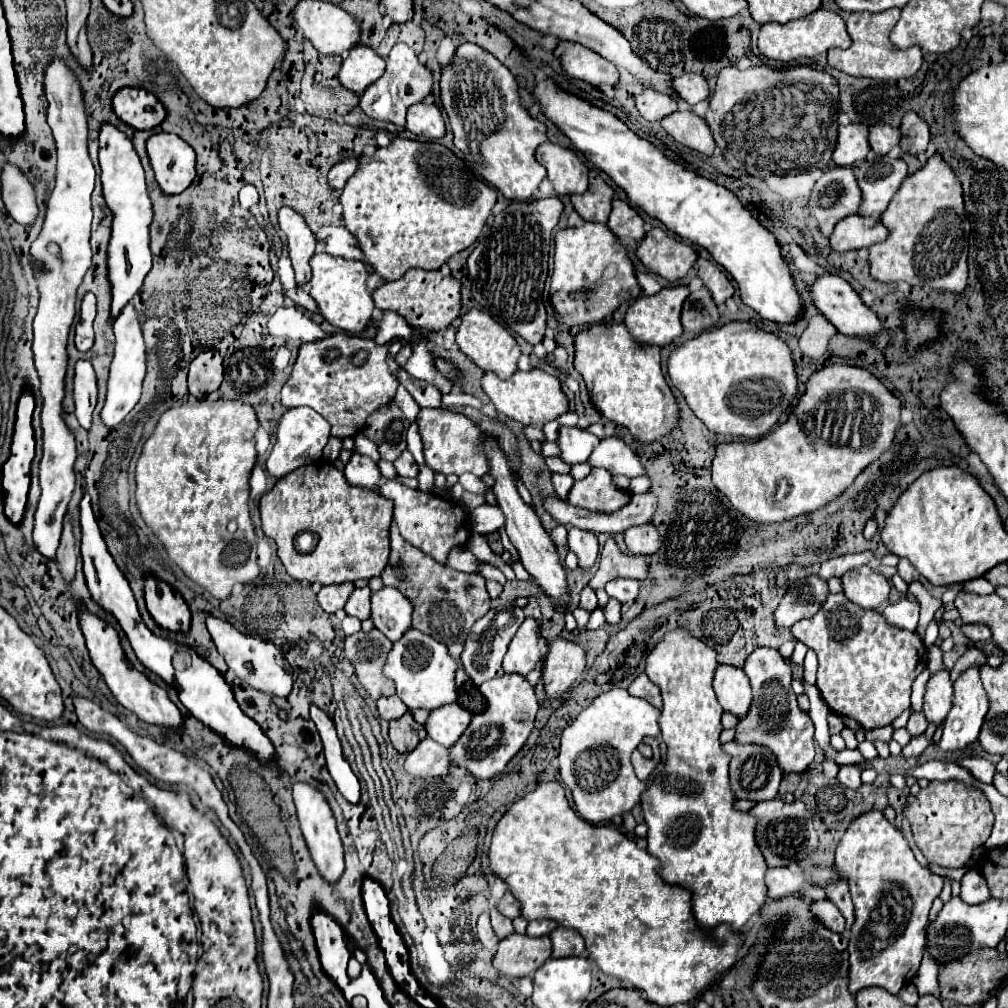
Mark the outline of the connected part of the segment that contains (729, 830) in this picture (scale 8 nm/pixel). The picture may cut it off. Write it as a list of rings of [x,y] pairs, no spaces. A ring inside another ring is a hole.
[[[678,627],[666,631],[666,635],[650,649],[646,657],[646,675],[652,683],[662,689],[662,715],[660,715],[660,731],[662,739],[668,745],[668,763],[664,773],[654,779],[644,793],[644,819],[648,825],[648,853],[660,859],[658,873],[670,885],[686,887],[692,893],[692,913],[696,917],[698,927],[708,933],[714,927],[726,923],[732,931],[738,931],[754,913],[760,911],[766,901],[766,863],[760,855],[760,849],[754,841],[754,825],[752,815],[744,811],[736,811],[732,807],[734,795],[728,787],[728,755],[720,749],[720,717],[722,707],[716,701],[712,689],[712,677],[716,671],[716,651],[706,645],[702,639],[694,637],[690,629]]]

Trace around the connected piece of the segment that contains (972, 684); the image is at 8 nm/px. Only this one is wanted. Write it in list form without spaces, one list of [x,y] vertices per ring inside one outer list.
[[[970,667],[954,683],[952,711],[944,721],[938,747],[946,751],[960,751],[972,745],[978,739],[986,711],[988,699],[978,677],[978,667]]]

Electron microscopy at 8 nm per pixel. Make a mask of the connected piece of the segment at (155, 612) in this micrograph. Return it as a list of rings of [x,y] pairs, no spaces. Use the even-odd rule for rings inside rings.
[[[156,577],[146,579],[146,607],[152,619],[168,631],[182,631],[190,629],[190,609],[182,595],[178,595],[168,583],[162,583]]]

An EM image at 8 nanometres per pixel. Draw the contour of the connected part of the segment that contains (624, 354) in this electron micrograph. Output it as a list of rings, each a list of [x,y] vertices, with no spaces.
[[[620,323],[592,325],[576,335],[574,367],[584,377],[590,399],[610,421],[624,425],[640,443],[654,443],[680,425],[680,407],[660,369],[660,349],[640,347]]]

